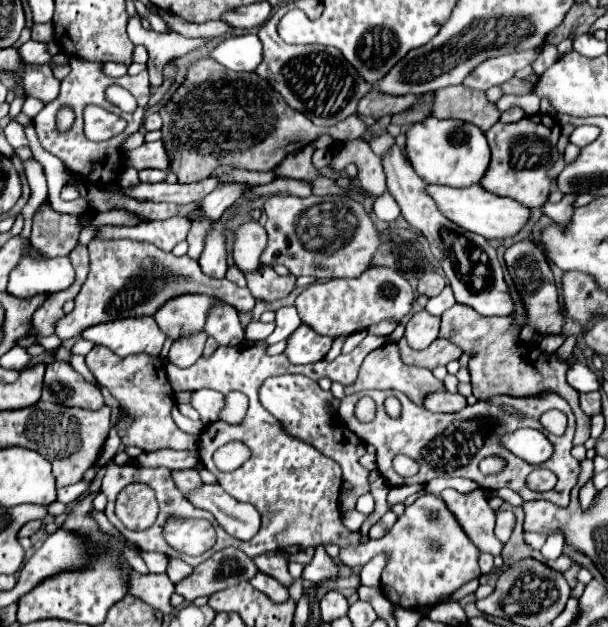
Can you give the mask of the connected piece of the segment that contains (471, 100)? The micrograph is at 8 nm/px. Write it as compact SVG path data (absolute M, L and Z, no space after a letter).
M450 86L432 94L430 116L438 120L454 118L470 122L486 132L500 120L500 114L502 112L486 98L484 92L468 90L464 86Z

